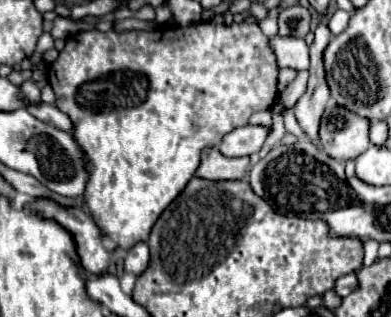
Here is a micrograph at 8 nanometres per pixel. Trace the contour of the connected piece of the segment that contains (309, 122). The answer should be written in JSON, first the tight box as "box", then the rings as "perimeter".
{"box":[295,23,329,139],"perimeter":[[[319,23],[315,29],[315,41],[311,45],[311,67],[309,67],[309,85],[303,97],[295,105],[295,117],[299,121],[299,127],[303,133],[311,139],[319,139],[319,121],[323,115],[323,109],[329,101],[329,87],[325,83],[323,75],[323,49],[329,43],[329,29],[325,23]]]}

